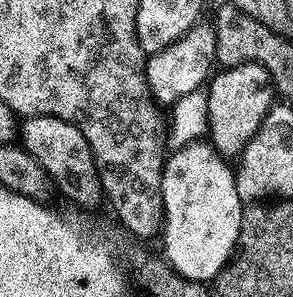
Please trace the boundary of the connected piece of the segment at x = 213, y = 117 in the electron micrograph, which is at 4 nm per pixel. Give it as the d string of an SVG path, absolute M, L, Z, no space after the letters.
M256 61L229 65L219 71L221 73L218 75L216 73L206 85L208 94L207 136L217 152L223 154L225 158L232 159L241 154L253 134L259 129L268 110L273 106L274 86L266 67L262 67Z

